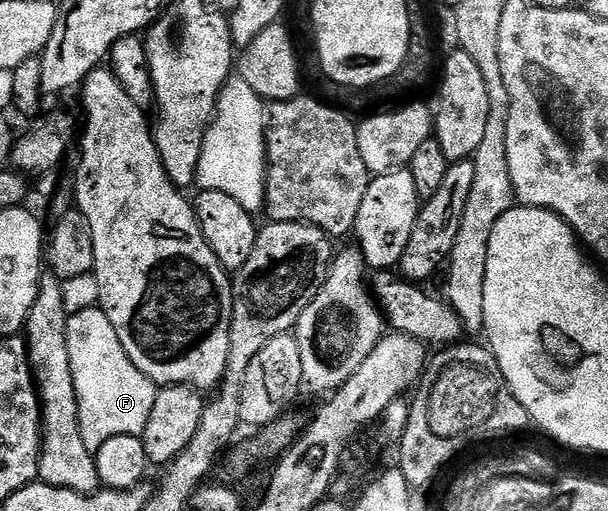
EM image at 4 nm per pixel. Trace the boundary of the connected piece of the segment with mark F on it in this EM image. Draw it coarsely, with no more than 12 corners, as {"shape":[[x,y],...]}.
{"shape":[[96,305],[68,315],[85,449],[142,436],[157,385]]}

